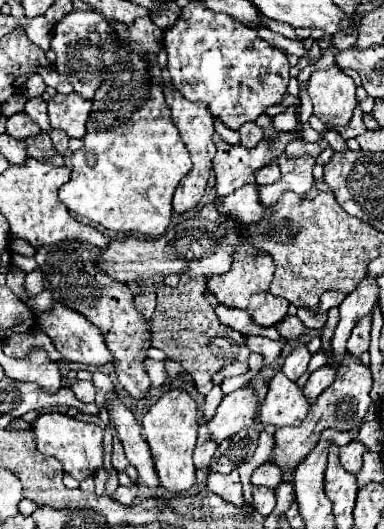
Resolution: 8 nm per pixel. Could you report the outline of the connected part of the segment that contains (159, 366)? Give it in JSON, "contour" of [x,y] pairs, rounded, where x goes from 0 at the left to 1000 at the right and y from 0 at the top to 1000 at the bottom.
{"contour":[[[380,679],[375,682],[375,698],[385,705],[385,716],[396,724],[396,732],[411,732],[432,720],[432,698],[427,698],[427,686],[422,682],[396,682],[396,679]]]}

